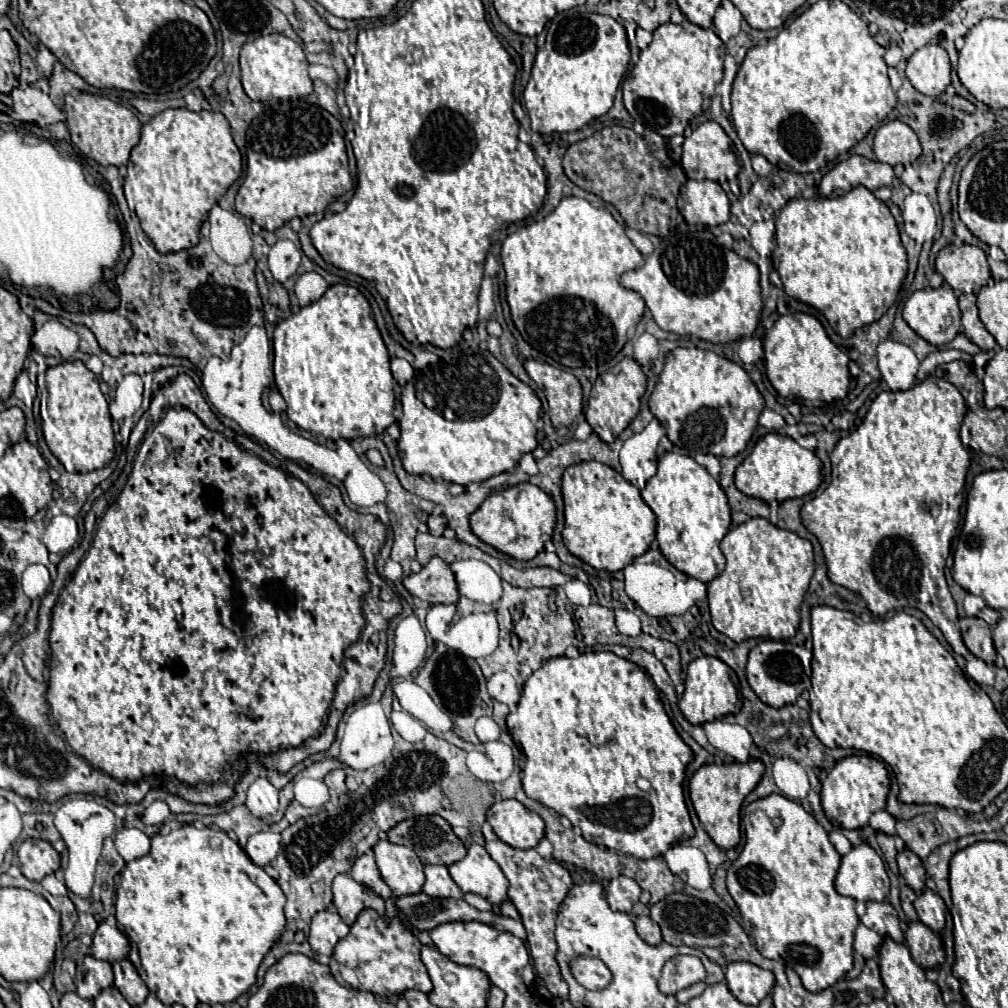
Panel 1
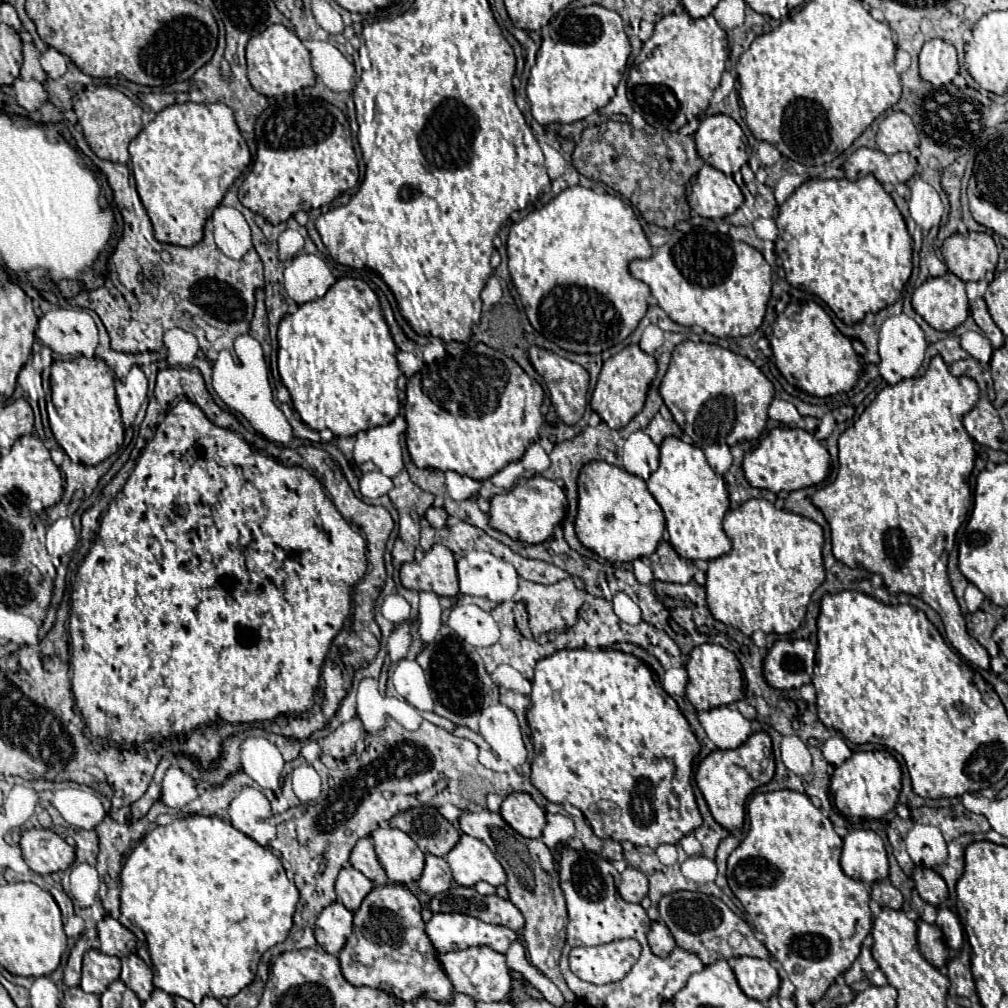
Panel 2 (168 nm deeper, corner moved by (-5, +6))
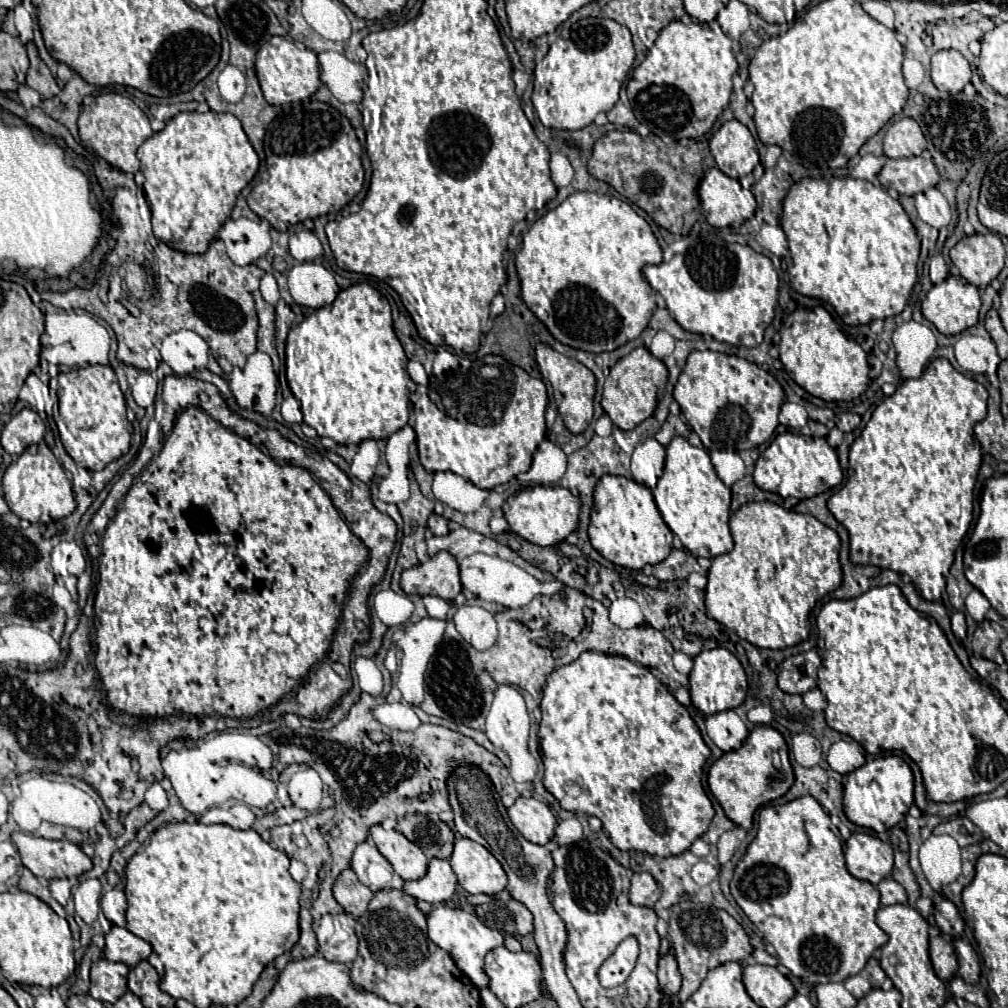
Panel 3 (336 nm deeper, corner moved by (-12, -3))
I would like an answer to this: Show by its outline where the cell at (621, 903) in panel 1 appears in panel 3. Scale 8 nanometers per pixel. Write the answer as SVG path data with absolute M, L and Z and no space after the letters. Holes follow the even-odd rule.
M634 873L632 875L632 887L630 887L630 903L632 905L644 905L644 907L654 907L654 903L660 899L660 887L654 881L650 873Z

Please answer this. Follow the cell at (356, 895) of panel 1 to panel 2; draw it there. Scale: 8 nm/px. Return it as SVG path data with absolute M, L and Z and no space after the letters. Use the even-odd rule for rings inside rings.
M343 866L339 876L337 876L337 882L335 882L335 890L337 890L337 896L339 900L343 902L343 906L351 912L355 912L363 898L373 890L373 882L369 878L365 878L359 870L355 870L353 866Z

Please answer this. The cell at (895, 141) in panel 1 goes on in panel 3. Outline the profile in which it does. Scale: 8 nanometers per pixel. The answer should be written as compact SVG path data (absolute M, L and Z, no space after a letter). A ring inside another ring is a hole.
M910 117L894 121L884 135L884 155L890 159L922 155L924 149L926 137L920 125Z

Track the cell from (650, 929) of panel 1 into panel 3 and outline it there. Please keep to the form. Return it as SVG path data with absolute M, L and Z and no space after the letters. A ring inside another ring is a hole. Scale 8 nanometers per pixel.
M664 955L658 961L658 983L664 995L678 995L680 991L680 971L674 955Z

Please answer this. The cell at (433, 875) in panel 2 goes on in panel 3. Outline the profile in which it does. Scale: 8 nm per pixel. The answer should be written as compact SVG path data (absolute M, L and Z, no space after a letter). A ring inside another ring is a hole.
M430 859L424 877L404 883L404 893L408 893L414 899L428 901L430 905L450 901L454 889L456 889L456 875L446 859Z

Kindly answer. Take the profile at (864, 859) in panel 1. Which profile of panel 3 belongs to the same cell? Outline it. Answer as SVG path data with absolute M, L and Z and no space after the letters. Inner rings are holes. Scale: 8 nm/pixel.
M852 833L846 841L846 867L862 881L876 885L892 873L892 847L868 833Z

